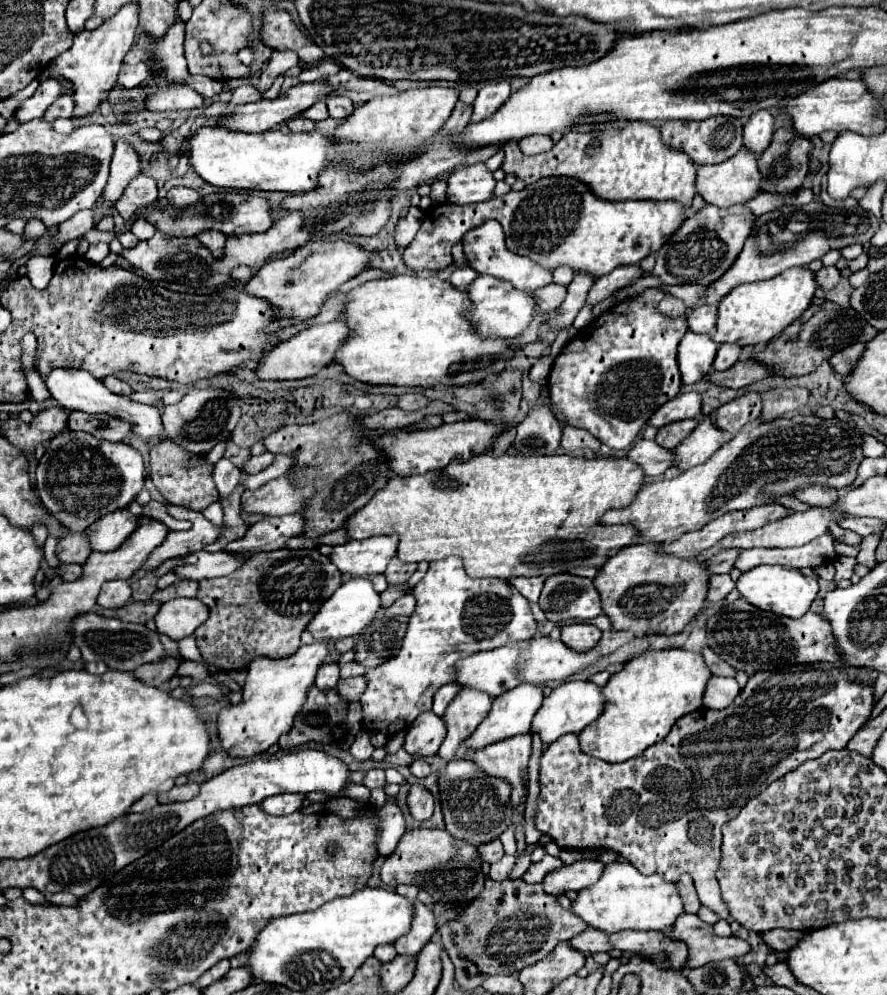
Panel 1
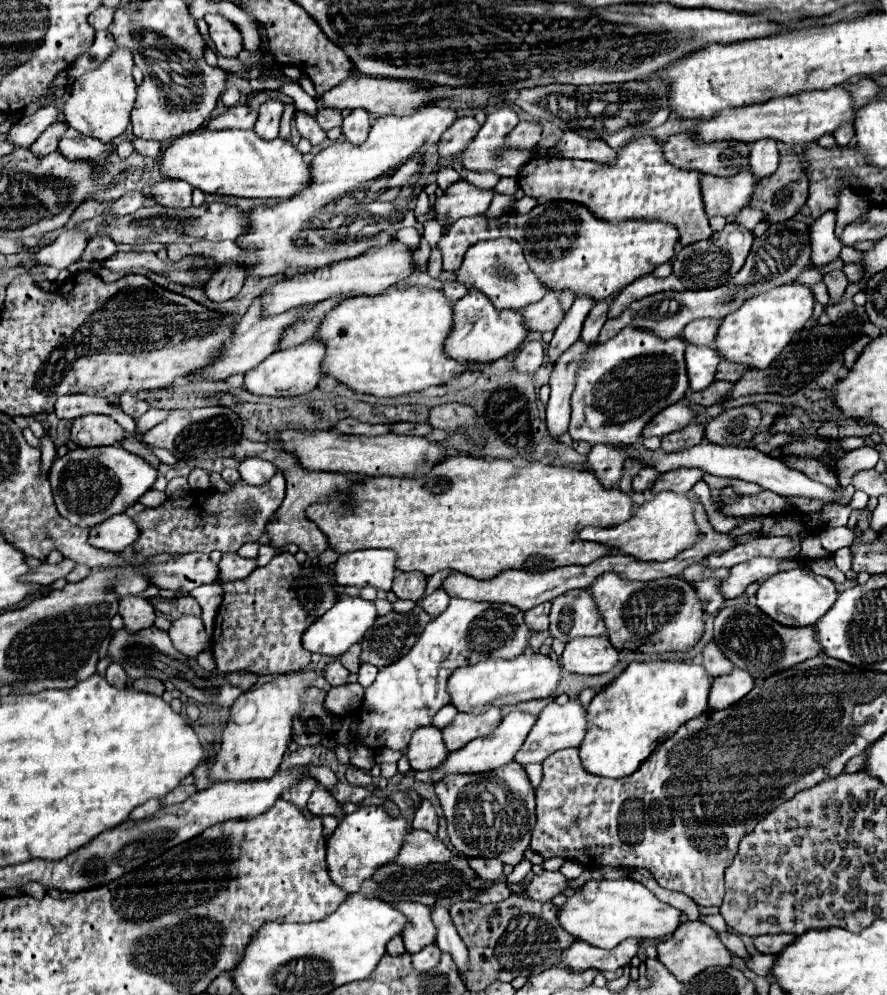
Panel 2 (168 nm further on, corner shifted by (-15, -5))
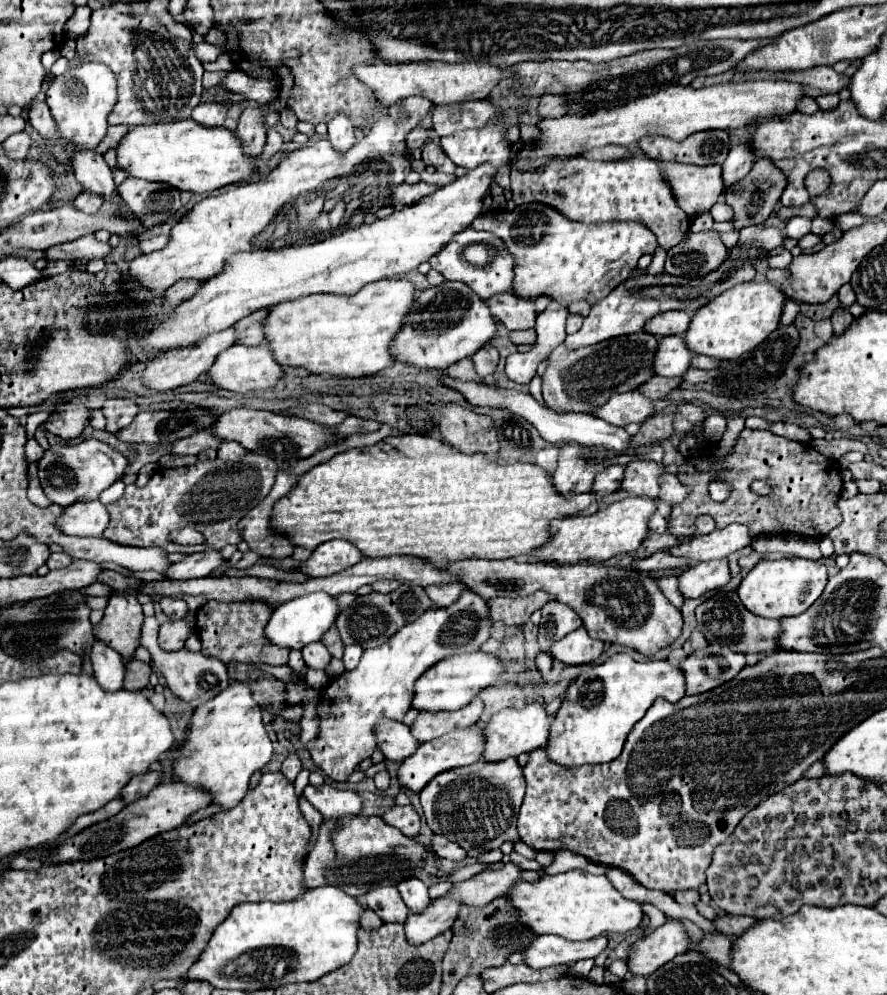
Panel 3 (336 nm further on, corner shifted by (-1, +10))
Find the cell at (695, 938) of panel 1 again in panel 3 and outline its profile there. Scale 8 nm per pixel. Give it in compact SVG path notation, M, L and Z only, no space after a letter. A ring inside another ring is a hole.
M668 919L664 925L654 929L644 939L638 939L628 953L628 967L634 975L648 977L664 963L672 961L676 955L686 953L690 947L690 937L682 921Z

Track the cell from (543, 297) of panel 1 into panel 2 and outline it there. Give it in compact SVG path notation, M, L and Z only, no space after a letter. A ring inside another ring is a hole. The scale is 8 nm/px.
M548 292L542 300L538 300L534 304L528 304L526 308L522 308L520 316L522 316L522 324L530 332L544 334L548 330L554 330L562 322L564 312L560 308L558 294L556 292Z

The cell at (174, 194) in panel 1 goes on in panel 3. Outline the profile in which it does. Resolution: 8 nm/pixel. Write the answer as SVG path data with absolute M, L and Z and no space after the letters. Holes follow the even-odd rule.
M128 177L118 185L118 193L128 203L130 211L138 213L142 221L146 221L148 229L166 223L182 207L180 191L156 181Z

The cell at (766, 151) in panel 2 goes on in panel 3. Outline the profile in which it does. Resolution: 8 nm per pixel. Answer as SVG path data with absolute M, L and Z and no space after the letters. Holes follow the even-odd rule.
M736 143L726 161L722 163L722 175L724 175L724 185L730 187L736 181L740 181L742 177L748 175L748 171L752 169L754 163L754 153L750 149L750 143Z

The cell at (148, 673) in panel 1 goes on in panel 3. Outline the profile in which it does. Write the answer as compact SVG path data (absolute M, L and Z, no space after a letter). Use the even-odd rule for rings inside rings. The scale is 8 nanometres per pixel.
M128 661L126 663L126 675L124 675L124 689L130 691L140 691L148 685L150 679L150 665L142 663L142 661Z

